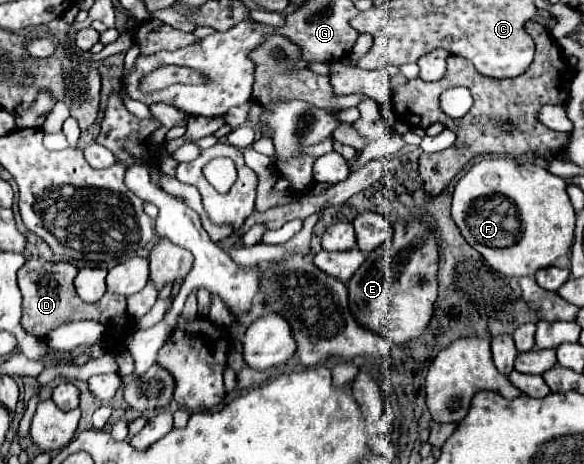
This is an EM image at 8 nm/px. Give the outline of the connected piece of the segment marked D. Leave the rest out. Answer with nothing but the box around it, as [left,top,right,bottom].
[18,256,126,336]

